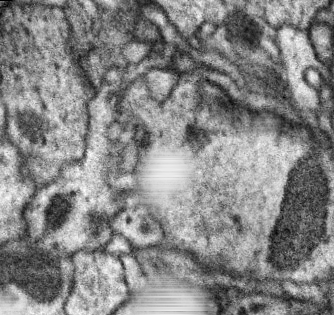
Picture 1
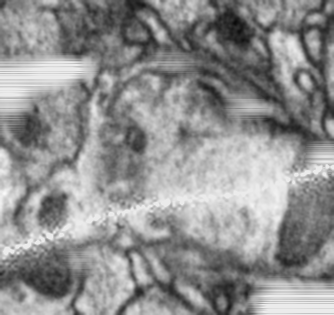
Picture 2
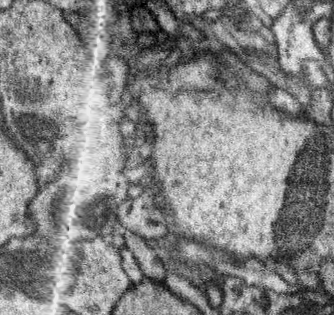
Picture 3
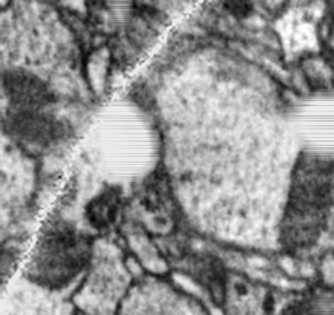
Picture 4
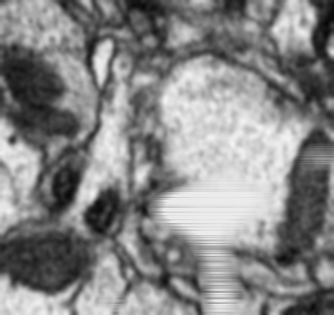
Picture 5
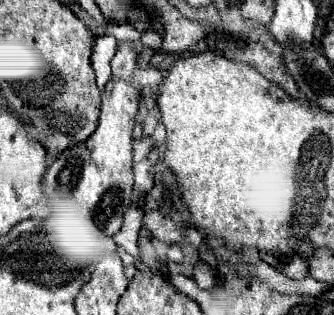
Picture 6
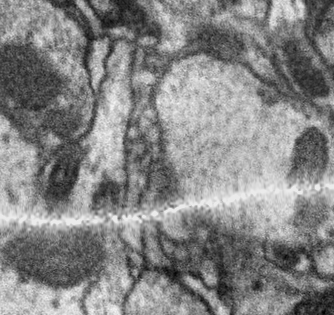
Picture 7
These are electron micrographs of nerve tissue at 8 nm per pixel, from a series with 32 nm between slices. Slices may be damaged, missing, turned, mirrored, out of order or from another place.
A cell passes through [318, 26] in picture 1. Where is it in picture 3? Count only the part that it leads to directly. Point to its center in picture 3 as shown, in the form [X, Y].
[321, 29]

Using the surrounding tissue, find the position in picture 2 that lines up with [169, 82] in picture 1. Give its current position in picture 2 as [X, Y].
[161, 85]

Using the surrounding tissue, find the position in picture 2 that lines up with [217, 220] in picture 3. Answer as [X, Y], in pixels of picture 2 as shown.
[225, 221]

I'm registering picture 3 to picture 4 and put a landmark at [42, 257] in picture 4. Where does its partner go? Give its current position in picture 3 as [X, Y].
[42, 271]

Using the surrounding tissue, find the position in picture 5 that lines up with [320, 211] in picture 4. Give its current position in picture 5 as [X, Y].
[316, 218]

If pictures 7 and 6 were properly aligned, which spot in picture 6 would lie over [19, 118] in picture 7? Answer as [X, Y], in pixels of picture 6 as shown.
[25, 117]

